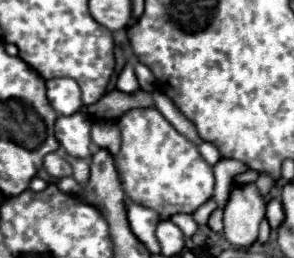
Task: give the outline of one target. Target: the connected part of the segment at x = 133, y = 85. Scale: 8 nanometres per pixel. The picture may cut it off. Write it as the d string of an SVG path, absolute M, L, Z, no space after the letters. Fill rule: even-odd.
M128 62L126 66L124 66L124 70L120 72L120 76L118 76L118 90L120 92L136 92L136 90L140 90L140 84L138 84L138 78L136 78L136 74L134 74L134 66Z

